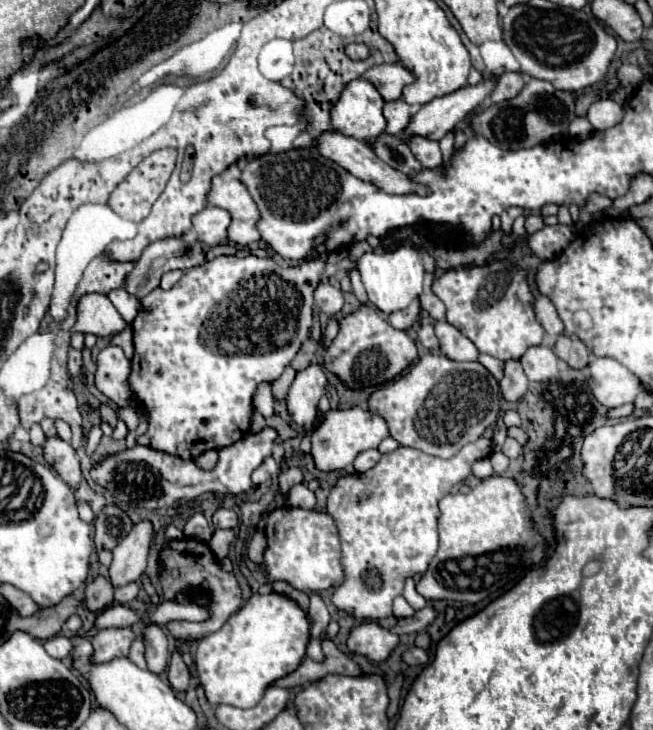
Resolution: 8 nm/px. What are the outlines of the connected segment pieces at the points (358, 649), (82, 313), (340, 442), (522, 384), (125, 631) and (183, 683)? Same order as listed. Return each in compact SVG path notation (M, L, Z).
M374 622L360 624L348 636L350 652L362 654L372 662L384 662L396 646L398 646L398 634L392 634Z
M86 294L78 302L78 320L72 332L94 336L114 336L126 328L126 320L104 294Z
M350 408L350 410L330 410L326 414L324 424L312 434L312 458L320 472L338 472L348 468L354 458L370 448L378 448L378 444L390 436L384 420L366 412L364 408Z
M508 360L504 368L504 378L500 380L500 392L502 398L508 402L518 402L528 390L528 378L522 370L522 364L518 360Z
M130 628L100 630L92 638L92 646L94 646L92 662L100 664L100 662L110 662L112 658L128 656L130 646L132 646L134 640L136 640L136 634Z
M176 648L172 658L170 658L168 680L170 680L170 686L174 690L178 690L178 692L184 692L188 688L188 684L190 684L190 672L188 672L188 666L184 664L184 660L182 660L180 648Z

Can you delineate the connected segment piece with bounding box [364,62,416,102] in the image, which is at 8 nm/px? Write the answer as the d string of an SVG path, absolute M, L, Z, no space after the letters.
M400 62L372 66L364 74L364 78L376 86L376 90L382 94L382 98L386 102L400 100L402 98L402 88L416 80L416 78L412 78L412 72L406 66L400 66Z

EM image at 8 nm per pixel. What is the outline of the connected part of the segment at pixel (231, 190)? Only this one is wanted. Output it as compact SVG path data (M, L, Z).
M214 176L208 204L224 208L232 214L232 224L228 228L230 240L240 246L248 246L260 240L260 212L254 198L248 194L248 188L240 180L224 180L220 176Z

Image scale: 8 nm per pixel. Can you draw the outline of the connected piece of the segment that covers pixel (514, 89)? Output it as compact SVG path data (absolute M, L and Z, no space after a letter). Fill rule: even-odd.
M504 72L498 76L496 86L492 90L492 102L502 102L508 98L514 98L524 88L524 78L518 72Z

